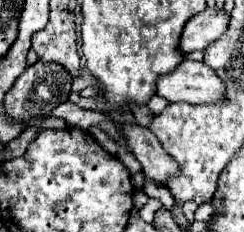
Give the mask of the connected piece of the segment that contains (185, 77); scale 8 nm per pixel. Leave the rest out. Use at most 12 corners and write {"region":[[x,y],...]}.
{"region":[[183,59],[159,75],[167,101],[225,101],[223,81],[205,65]]}

